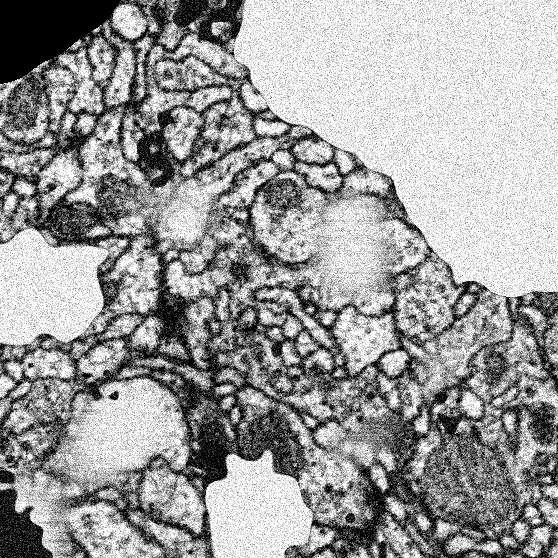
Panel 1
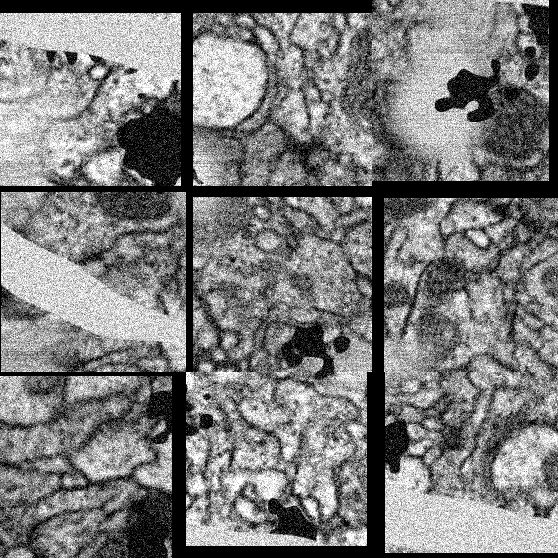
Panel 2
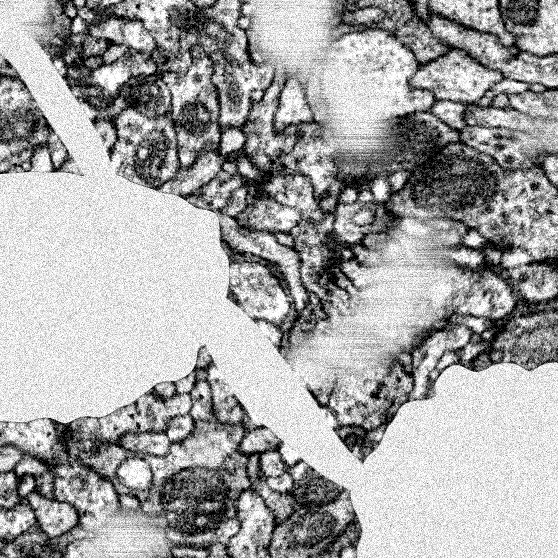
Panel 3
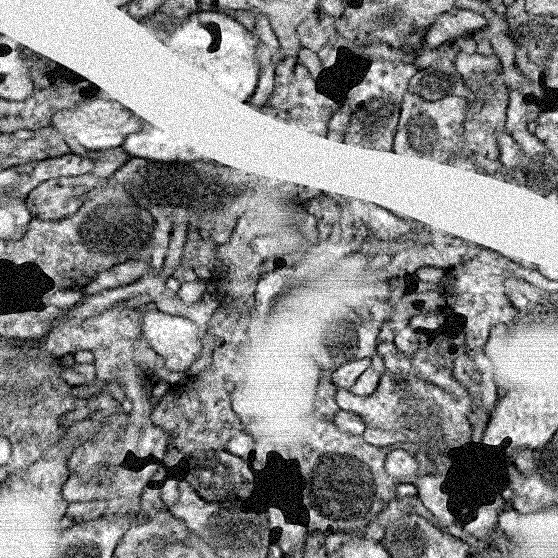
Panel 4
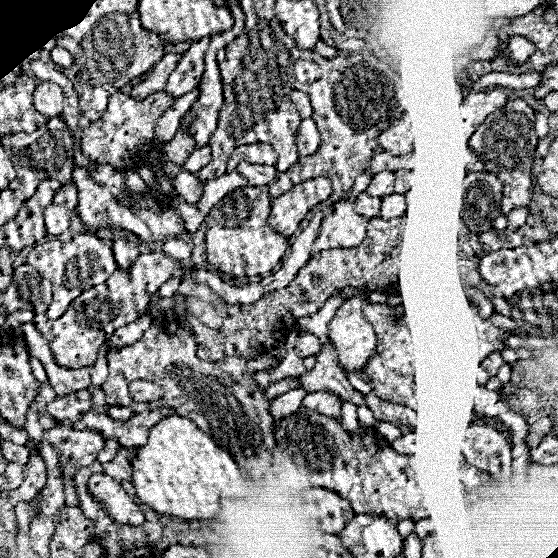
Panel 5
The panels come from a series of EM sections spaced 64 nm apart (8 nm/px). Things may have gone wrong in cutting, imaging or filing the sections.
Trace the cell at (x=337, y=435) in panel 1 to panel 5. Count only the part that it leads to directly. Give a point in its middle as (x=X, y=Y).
(x=327, y=403)

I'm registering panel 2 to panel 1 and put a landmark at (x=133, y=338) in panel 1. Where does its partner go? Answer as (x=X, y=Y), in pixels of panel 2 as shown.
(x=300, y=110)

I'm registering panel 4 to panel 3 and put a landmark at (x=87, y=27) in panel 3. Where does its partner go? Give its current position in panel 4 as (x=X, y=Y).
(x=492, y=16)

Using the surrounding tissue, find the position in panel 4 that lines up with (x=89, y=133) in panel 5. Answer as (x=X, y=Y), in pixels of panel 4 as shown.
(x=496, y=270)

